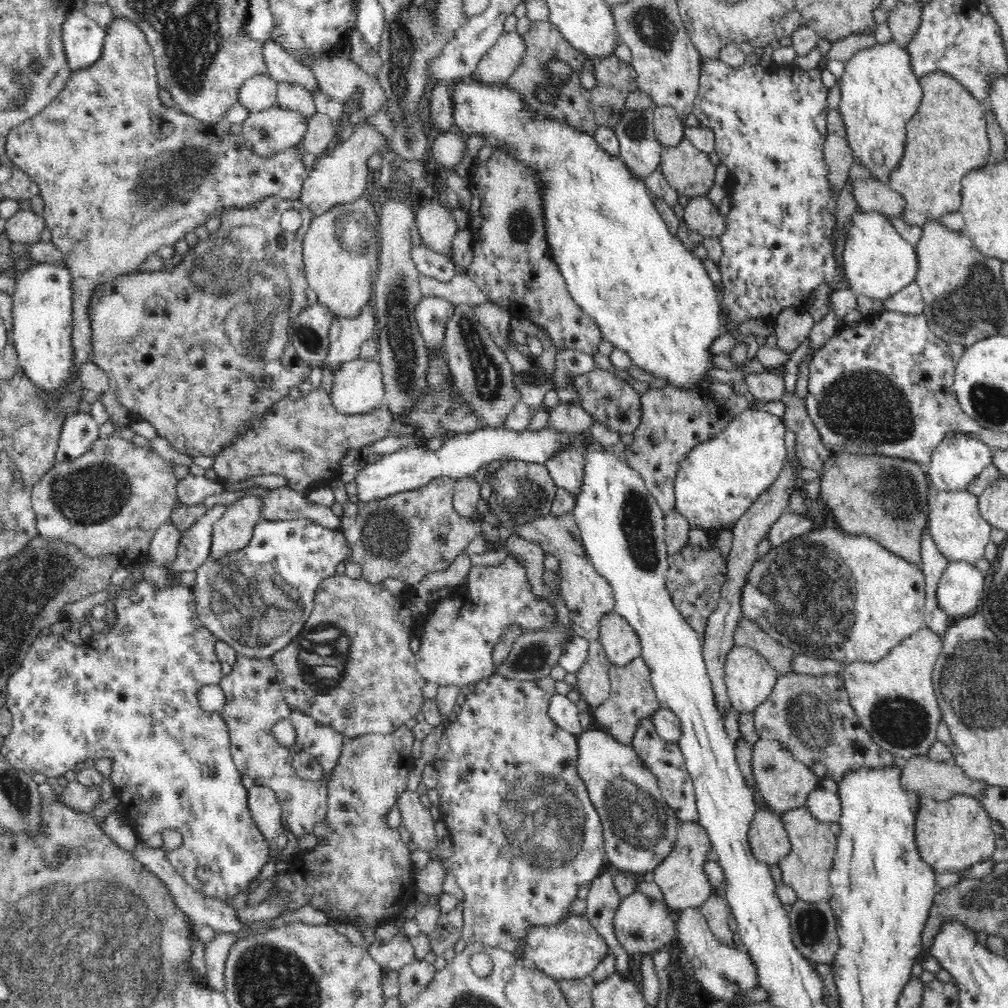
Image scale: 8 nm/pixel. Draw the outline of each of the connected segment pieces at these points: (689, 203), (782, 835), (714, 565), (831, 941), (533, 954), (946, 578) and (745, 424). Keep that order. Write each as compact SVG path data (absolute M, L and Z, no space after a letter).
M693 197L684 202L684 219L687 227L698 231L702 236L722 236L728 230L726 214L710 197Z
M759 809L754 814L748 838L752 852L768 867L779 865L791 852L789 834L778 813Z
M686 543L680 550L667 555L669 569L666 584L674 606L688 626L696 633L702 633L708 618L718 608L723 584L727 580L730 557L718 546L696 546Z
M797 900L790 905L790 922L795 946L806 958L810 958L812 962L822 962L832 964L836 959L836 954L841 948L841 939L838 935L838 924L836 923L836 915L831 908L830 900L820 902L805 902Z
M572 915L556 929L535 929L529 937L526 959L552 978L588 981L592 970L608 958L610 949L587 916Z
M964 559L949 561L938 586L940 607L951 619L972 614L984 590L985 574Z
M764 406L754 408L738 414L733 422L729 422L728 429L714 440L705 442L680 463L680 470L676 476L676 508L690 520L691 525L703 528L705 531L714 528L716 524L723 524L725 529L732 528L734 522L744 514L754 499L768 488L781 470L788 463L784 442L786 434L785 421L780 416L768 412Z

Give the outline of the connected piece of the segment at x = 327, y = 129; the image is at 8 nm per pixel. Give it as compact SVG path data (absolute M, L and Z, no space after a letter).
M314 111L306 124L304 148L317 156L324 155L336 141L335 128L328 115Z

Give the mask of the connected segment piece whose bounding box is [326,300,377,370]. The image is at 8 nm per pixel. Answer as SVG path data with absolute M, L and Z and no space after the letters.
M372 300L366 301L355 315L336 315L329 322L330 361L336 370L339 364L356 359L358 347L369 338L375 338L375 314Z

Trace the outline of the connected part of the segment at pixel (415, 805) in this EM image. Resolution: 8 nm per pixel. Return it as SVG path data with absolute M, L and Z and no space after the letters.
M406 788L396 794L393 807L398 811L401 822L410 832L418 848L430 852L436 849L437 840L434 830L434 821L430 809L420 803L419 794Z

